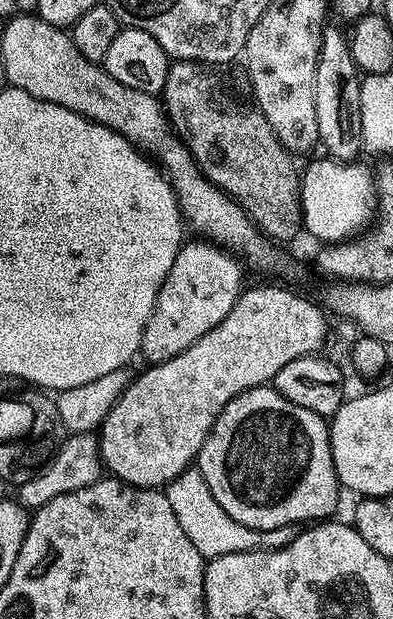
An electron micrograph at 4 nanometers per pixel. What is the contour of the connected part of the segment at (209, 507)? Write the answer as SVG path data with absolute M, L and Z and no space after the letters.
M198 467L186 468L176 480L166 485L165 491L169 498L169 506L173 506L173 514L177 514L177 522L181 522L181 530L185 530L189 542L197 546L197 550L204 558L237 554L238 552L254 552L265 548L282 548L292 538L293 532L290 527L259 532L255 528L241 526L241 522L229 518L229 514L221 510L221 502L213 498Z

